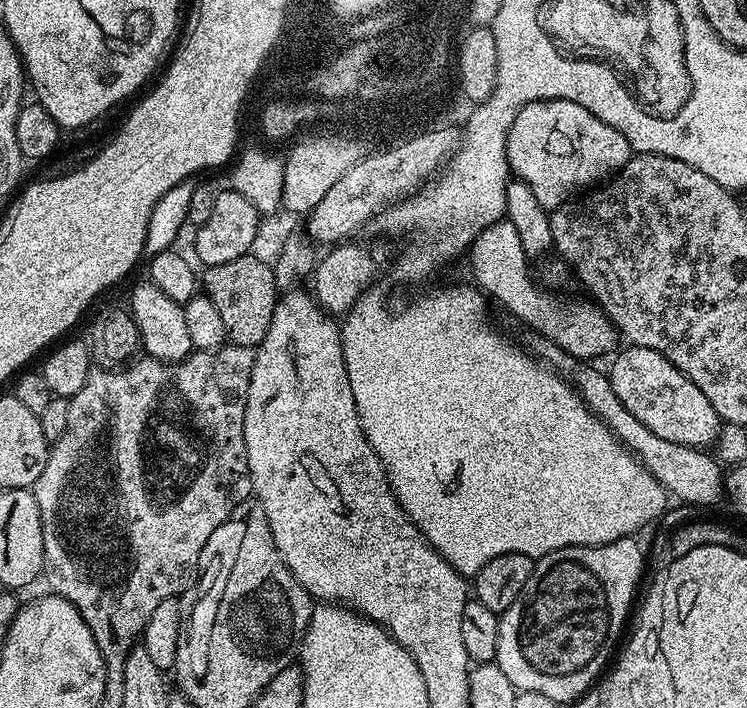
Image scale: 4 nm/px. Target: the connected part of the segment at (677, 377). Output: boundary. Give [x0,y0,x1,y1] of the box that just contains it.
[610,346,722,449]

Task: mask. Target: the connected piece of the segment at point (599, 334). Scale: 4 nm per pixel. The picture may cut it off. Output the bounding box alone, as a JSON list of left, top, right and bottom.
[467,219,619,360]

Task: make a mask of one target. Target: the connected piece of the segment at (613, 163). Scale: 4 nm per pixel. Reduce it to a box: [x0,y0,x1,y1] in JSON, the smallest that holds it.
[506,100,634,210]

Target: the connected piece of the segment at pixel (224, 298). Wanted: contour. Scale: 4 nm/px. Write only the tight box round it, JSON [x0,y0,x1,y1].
[202,254,278,350]

